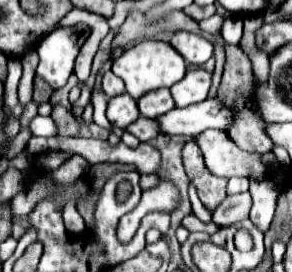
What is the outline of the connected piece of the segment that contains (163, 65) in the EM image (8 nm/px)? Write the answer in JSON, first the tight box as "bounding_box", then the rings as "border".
{"bounding_box":[112,40,186,100],"border":[[[142,40],[130,48],[126,48],[118,58],[112,60],[112,72],[124,80],[126,84],[126,92],[138,100],[140,96],[144,96],[146,92],[158,90],[162,86],[170,88],[172,84],[180,82],[186,74],[186,62],[184,58],[168,44],[168,42],[160,42],[160,40]]]}

